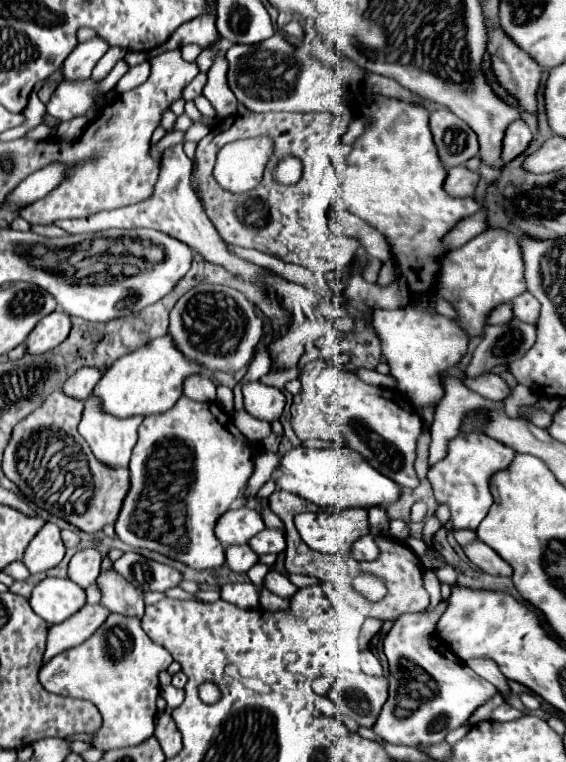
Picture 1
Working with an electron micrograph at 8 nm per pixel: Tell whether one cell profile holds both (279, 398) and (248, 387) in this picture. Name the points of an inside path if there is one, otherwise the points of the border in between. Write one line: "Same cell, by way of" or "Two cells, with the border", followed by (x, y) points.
Same cell, by way of (277, 395)

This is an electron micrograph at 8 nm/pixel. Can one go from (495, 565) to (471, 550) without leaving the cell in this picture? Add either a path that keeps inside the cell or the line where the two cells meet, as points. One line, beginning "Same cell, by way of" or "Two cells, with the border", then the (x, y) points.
Same cell, by way of (485, 554)

